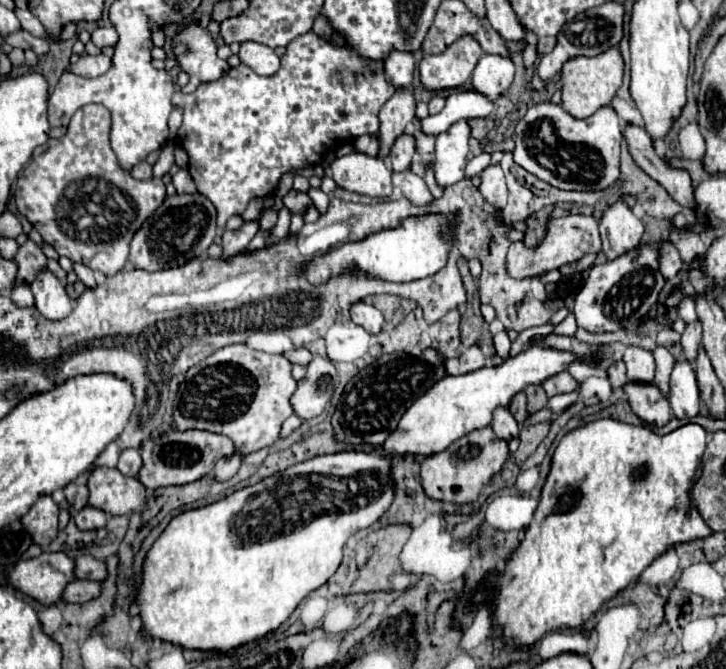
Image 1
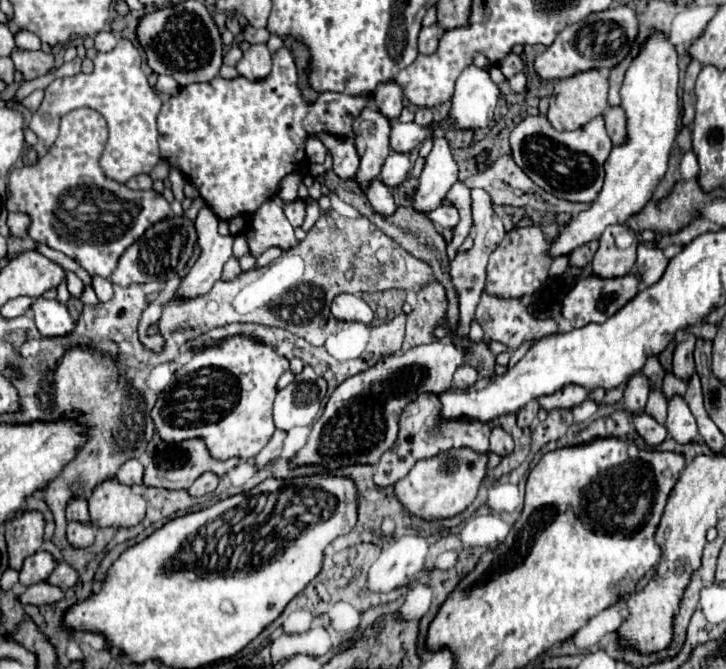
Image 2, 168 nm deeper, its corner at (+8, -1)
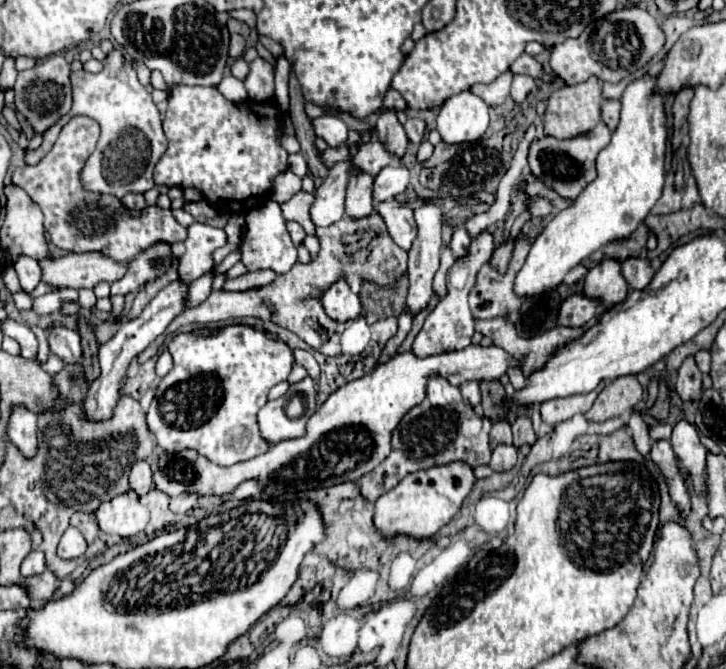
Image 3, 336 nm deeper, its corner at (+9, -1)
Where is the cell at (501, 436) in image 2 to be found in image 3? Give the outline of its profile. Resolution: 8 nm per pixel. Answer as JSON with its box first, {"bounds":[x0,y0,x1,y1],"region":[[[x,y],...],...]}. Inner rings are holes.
{"bounds":[490,444,516,472],"region":[[[500,444],[492,450],[492,460],[490,460],[490,468],[496,472],[502,470],[510,470],[516,464],[516,448],[508,446],[508,444]]]}

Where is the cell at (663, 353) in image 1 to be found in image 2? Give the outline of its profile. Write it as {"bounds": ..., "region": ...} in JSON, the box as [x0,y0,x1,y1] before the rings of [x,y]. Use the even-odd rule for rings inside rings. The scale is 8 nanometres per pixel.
{"bounds":[645,392,667,424],"region":[[[651,392],[649,394],[645,414],[653,416],[659,424],[665,424],[665,418],[667,418],[667,398],[663,396],[663,392]]]}

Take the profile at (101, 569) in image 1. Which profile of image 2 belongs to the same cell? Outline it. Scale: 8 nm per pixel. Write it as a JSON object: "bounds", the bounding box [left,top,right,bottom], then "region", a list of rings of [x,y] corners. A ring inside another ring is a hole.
{"bounds":[47,562,79,590],"region":[[[59,562],[59,564],[55,566],[55,572],[51,572],[51,576],[47,578],[49,584],[55,584],[55,586],[59,586],[59,588],[63,588],[63,590],[75,586],[77,580],[79,580],[79,574],[77,574],[71,566],[67,566],[65,562]]]}

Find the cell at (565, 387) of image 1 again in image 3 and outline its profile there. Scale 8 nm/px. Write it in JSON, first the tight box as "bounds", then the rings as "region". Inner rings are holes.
{"bounds":[540,388,600,424],"region":[[[596,388],[594,392],[588,392],[588,394],[574,394],[574,396],[568,396],[568,398],[546,400],[546,402],[540,404],[542,420],[550,422],[550,424],[558,424],[562,420],[572,418],[574,414],[580,414],[580,412],[584,414],[594,404],[598,392],[600,392],[600,388]]]}

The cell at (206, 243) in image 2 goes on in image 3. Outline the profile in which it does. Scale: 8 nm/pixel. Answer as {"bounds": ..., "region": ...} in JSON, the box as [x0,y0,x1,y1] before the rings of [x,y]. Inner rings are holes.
{"bounds":[84,278,190,420],"region":[[[180,278],[170,282],[166,288],[162,288],[156,294],[156,298],[144,308],[144,312],[138,318],[122,322],[122,326],[116,334],[116,342],[106,342],[98,347],[98,361],[102,368],[102,374],[90,384],[90,392],[84,402],[84,412],[88,418],[104,420],[112,414],[112,408],[120,396],[120,388],[124,386],[124,376],[126,376],[130,360],[136,358],[142,350],[146,350],[168,328],[168,324],[188,308],[188,288],[190,286],[186,282],[182,282]]]}

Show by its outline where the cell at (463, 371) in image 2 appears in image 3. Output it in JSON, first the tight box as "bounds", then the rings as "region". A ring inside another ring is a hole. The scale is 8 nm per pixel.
{"bounds":[460,382,480,406],"region":[[[464,382],[464,384],[460,386],[460,392],[462,392],[466,404],[470,404],[470,406],[480,404],[480,388],[478,388],[476,382]]]}

